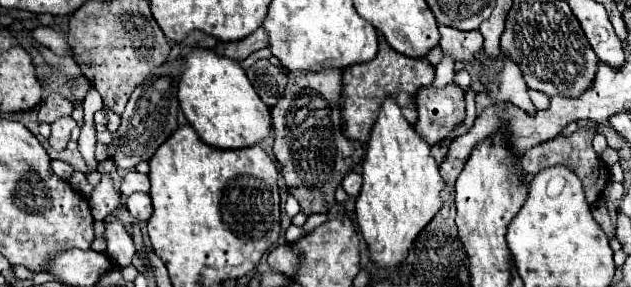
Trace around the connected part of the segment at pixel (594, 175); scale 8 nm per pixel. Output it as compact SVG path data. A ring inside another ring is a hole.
M581 127L579 131L575 131L575 133L569 135L569 137L557 135L555 139L545 141L545 143L541 143L541 145L531 147L529 151L525 151L525 155L521 157L521 165L523 165L523 169L529 171L531 175L537 175L537 171L543 171L543 167L555 167L555 165L565 165L565 167L569 167L569 169L581 179L583 189L585 189L587 203L593 205L593 203L601 197L601 193L603 193L603 189L605 189L607 181L609 181L609 169L607 169L607 165L599 159L599 155L597 155L597 153L593 151L593 147L591 147L593 135L595 135L595 131L589 129L589 127Z

